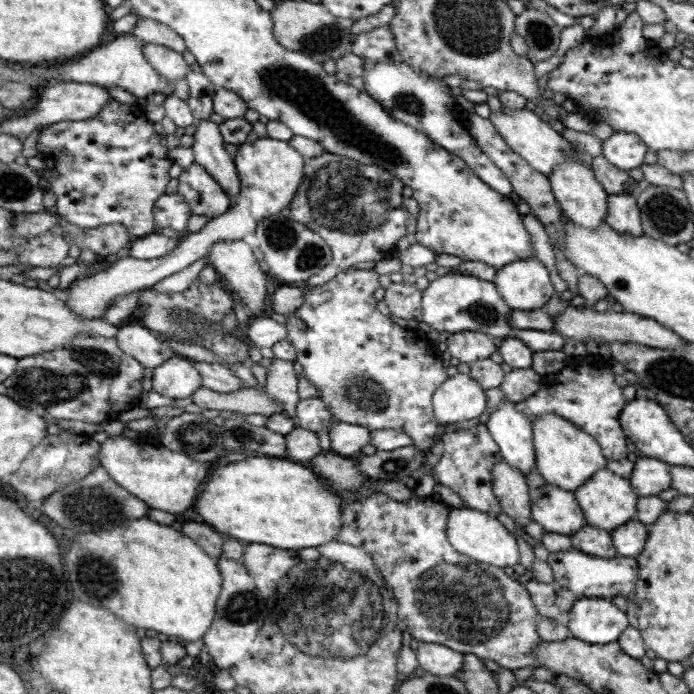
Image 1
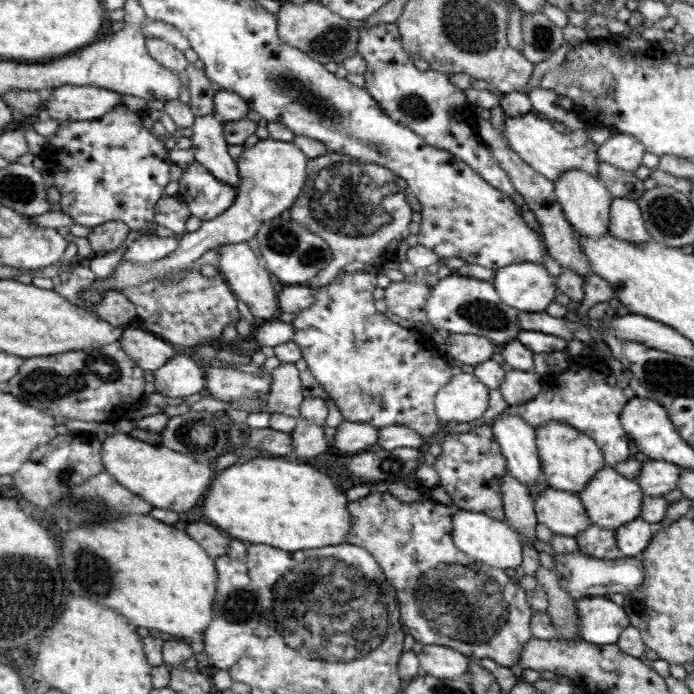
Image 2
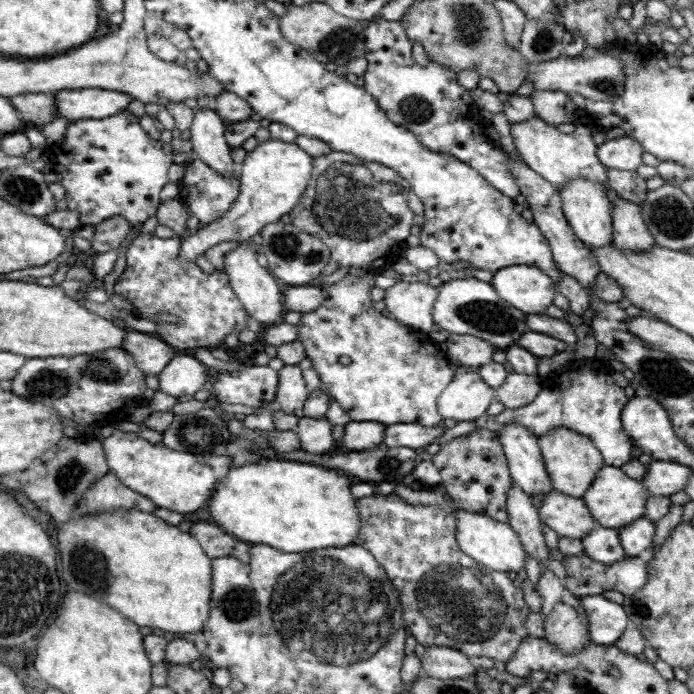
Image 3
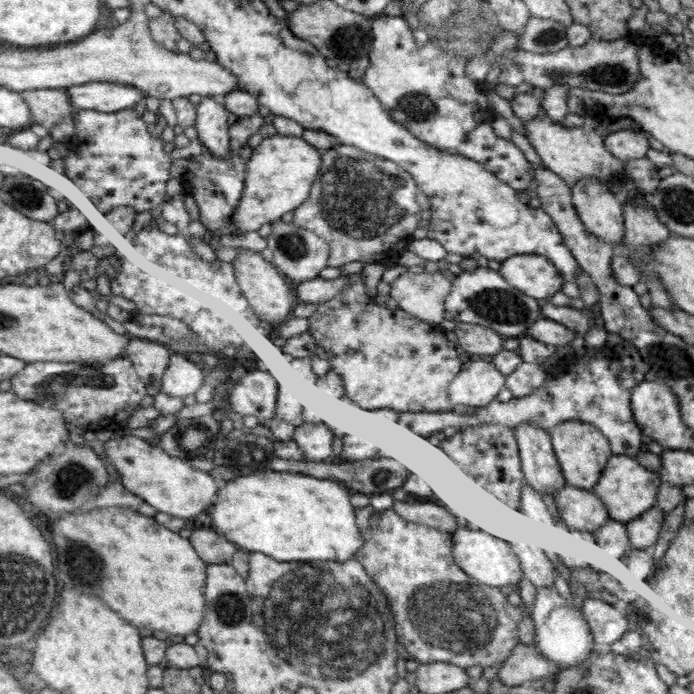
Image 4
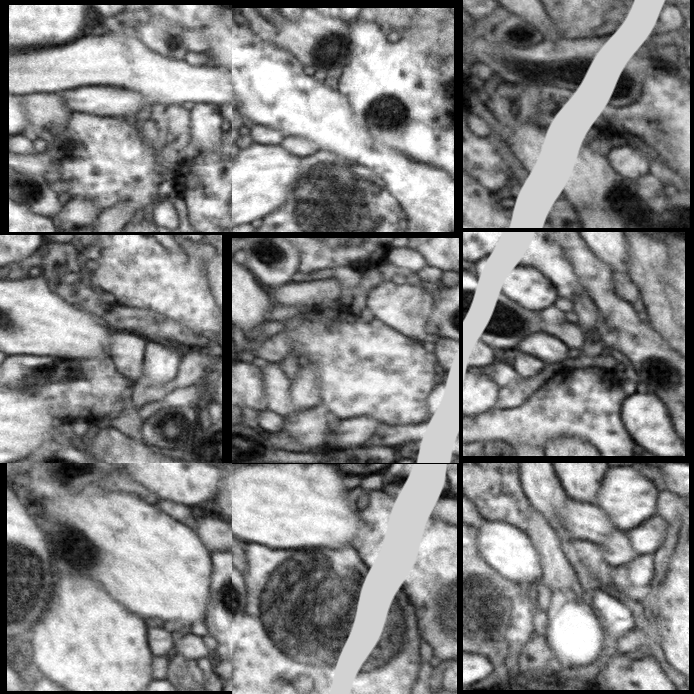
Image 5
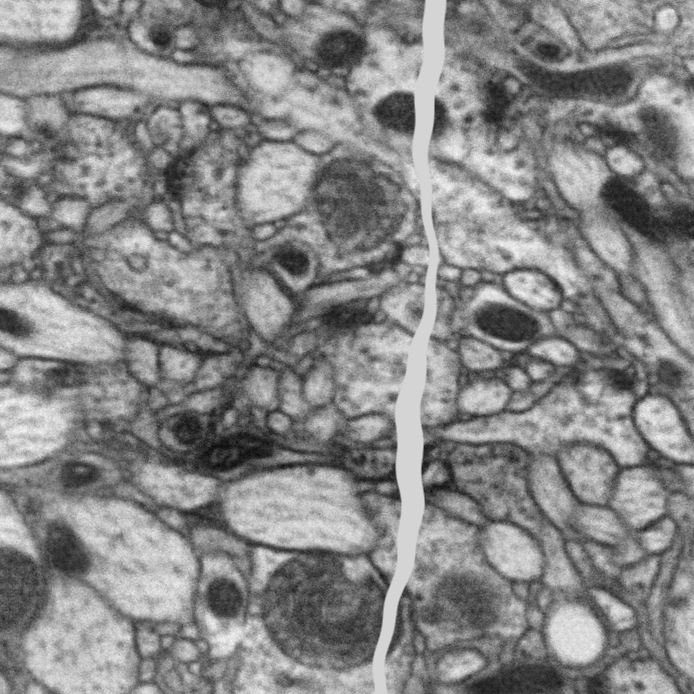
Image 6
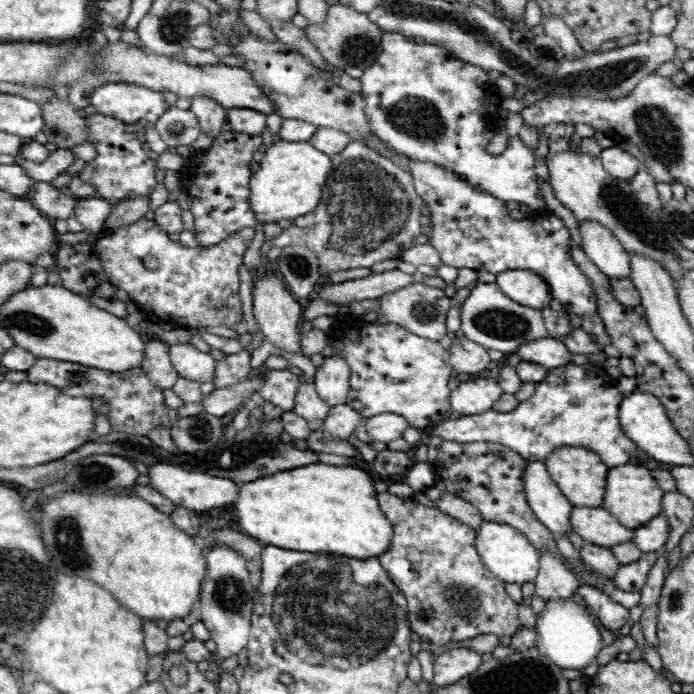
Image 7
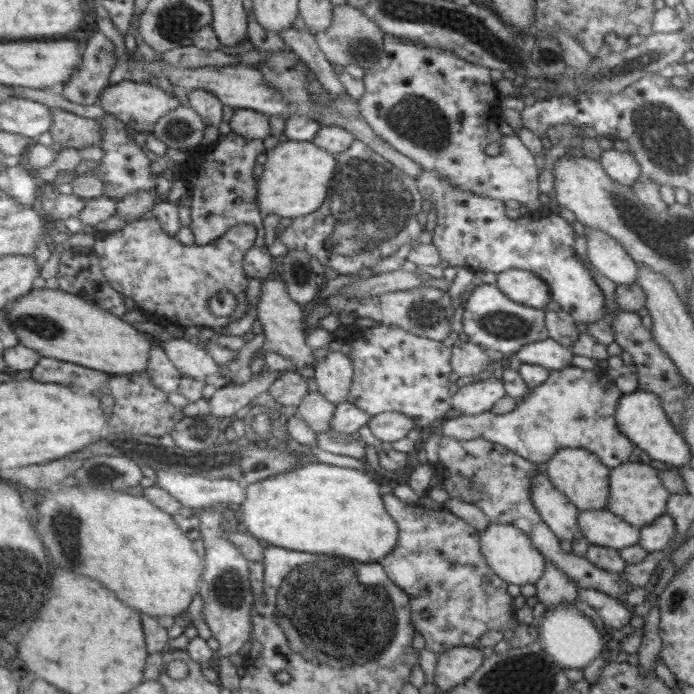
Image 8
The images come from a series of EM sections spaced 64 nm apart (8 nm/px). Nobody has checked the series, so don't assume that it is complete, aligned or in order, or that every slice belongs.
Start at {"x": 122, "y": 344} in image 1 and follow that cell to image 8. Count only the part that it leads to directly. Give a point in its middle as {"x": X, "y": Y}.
{"x": 165, "y": 376}

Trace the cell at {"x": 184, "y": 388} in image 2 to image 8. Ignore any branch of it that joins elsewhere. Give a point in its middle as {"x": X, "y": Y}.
{"x": 195, "y": 363}

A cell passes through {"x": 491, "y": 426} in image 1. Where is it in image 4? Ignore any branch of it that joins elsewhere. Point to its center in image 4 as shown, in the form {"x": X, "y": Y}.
{"x": 537, "y": 461}

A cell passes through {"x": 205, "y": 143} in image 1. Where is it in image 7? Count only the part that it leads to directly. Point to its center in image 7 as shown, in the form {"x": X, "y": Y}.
{"x": 211, "y": 116}

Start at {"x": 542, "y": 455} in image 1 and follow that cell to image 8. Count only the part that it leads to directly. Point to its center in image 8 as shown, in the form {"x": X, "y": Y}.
{"x": 581, "y": 476}

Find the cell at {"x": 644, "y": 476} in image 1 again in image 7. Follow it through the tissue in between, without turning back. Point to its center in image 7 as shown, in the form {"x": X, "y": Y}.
{"x": 692, "y": 484}

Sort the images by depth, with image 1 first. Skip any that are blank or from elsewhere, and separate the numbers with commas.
1, 2, 3, 4, 5, 6, 7, 8

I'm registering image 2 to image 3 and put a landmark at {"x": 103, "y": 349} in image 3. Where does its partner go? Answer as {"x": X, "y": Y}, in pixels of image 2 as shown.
{"x": 103, "y": 349}

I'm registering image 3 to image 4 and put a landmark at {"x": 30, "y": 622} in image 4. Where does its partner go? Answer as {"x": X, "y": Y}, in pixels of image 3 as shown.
{"x": 31, "y": 620}

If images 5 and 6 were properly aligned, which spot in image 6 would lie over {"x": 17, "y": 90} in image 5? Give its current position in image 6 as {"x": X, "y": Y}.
{"x": 16, "y": 93}

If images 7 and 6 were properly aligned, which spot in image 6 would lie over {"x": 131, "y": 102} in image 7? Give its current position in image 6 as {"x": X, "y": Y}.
{"x": 121, "y": 101}

